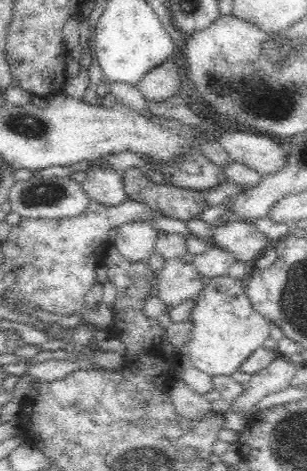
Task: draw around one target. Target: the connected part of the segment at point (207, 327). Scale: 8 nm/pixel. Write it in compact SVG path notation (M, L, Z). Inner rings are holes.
M230 276L210 280L205 291L195 297L197 307L190 318L193 331L185 348L191 363L202 373L211 378L233 378L235 373L243 372L240 367L256 349L265 347L271 327L267 320L255 312L246 294L244 280L239 281Z

